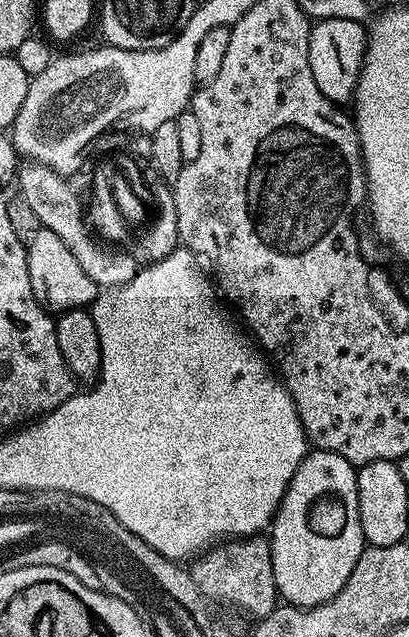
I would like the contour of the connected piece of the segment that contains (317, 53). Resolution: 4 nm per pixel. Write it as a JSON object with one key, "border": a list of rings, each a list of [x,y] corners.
{"border":[[[324,17],[316,20],[309,35],[309,68],[313,71],[313,80],[325,99],[336,103],[350,102],[355,95],[355,88],[359,86],[359,72],[363,66],[363,56],[367,53],[367,39],[369,33],[364,22],[340,17]]]}

